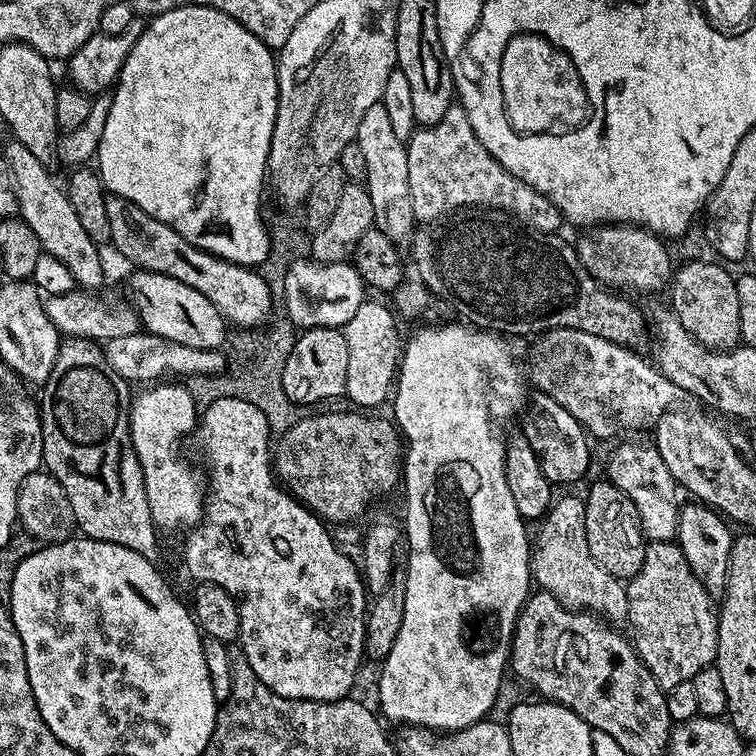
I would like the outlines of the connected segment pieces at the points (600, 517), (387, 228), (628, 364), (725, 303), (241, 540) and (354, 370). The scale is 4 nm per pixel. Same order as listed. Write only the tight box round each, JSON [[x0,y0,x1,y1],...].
[[583,478,646,582],[354,104,418,245],[531,328,678,440],[670,260,741,352],[184,397,369,700],[342,298,402,410]]

